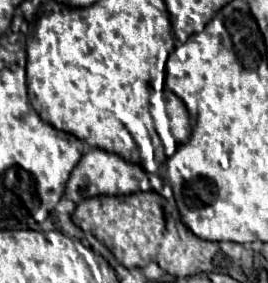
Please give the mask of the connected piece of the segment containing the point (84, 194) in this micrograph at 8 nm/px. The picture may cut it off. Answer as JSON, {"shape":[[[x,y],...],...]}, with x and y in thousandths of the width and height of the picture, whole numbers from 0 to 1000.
{"shape":[[[340,527],[325,534],[295,583],[280,583],[250,654],[243,654],[243,696],[302,717],[302,703],[362,696],[362,689],[474,689],[474,682],[511,682],[519,675],[519,640],[541,618],[541,604],[481,569],[459,569],[444,548],[384,534],[384,527]]]}

